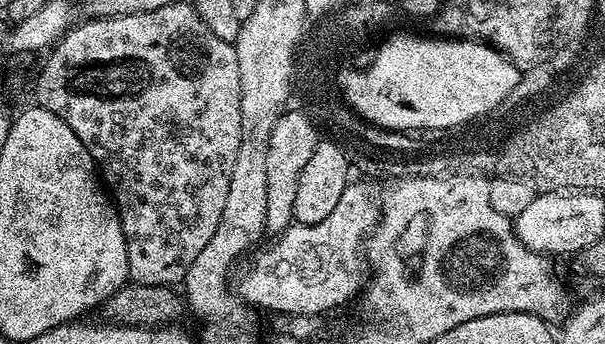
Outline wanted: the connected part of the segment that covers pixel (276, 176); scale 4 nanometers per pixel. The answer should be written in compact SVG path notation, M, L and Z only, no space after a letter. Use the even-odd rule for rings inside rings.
M283 111L282 117L272 126L272 138L268 138L268 222L267 229L277 234L289 228L294 220L292 205L296 203L296 182L300 178L312 150L320 139L319 129L305 111Z

